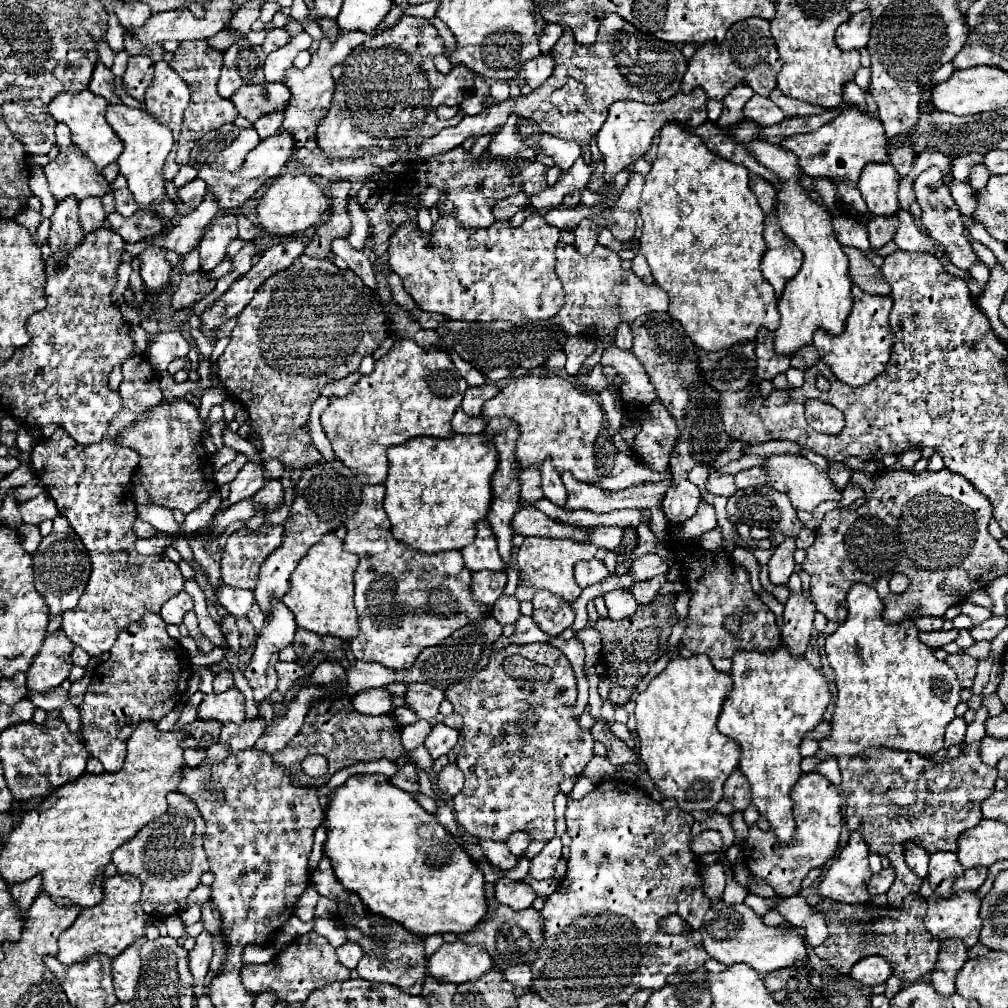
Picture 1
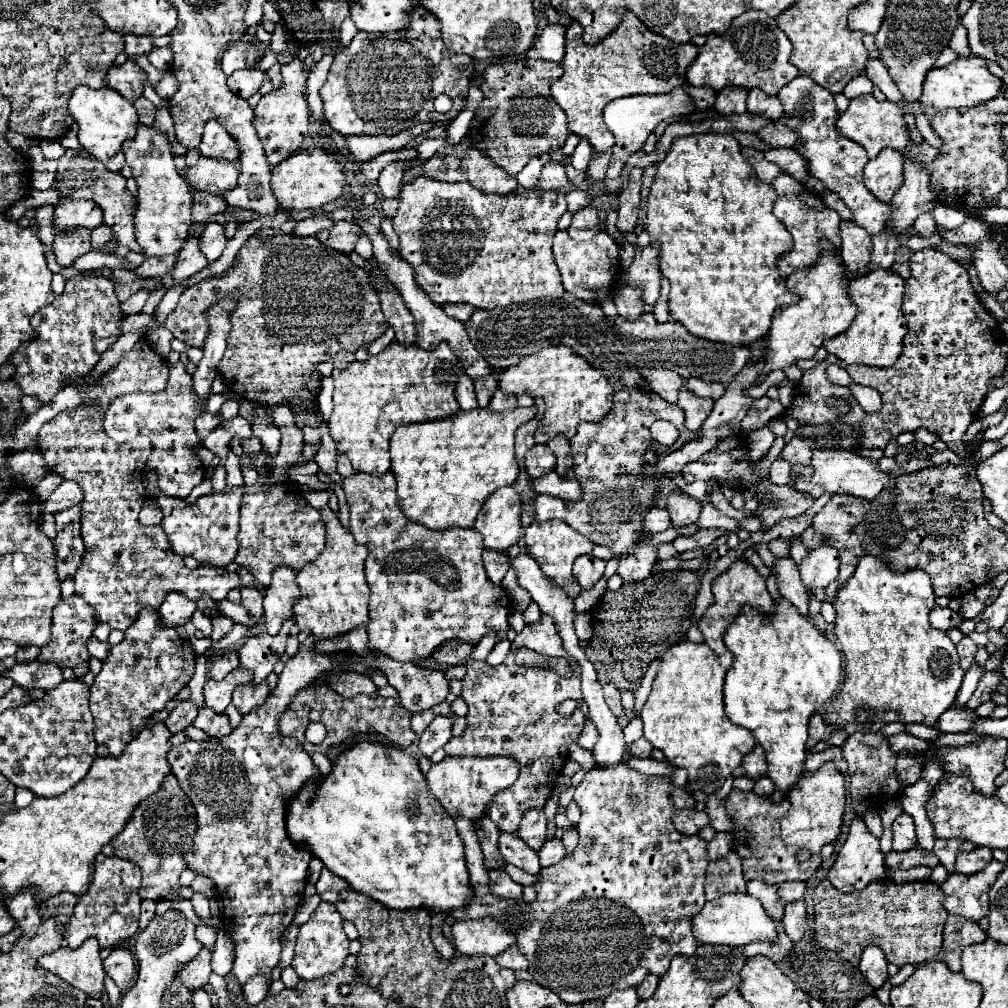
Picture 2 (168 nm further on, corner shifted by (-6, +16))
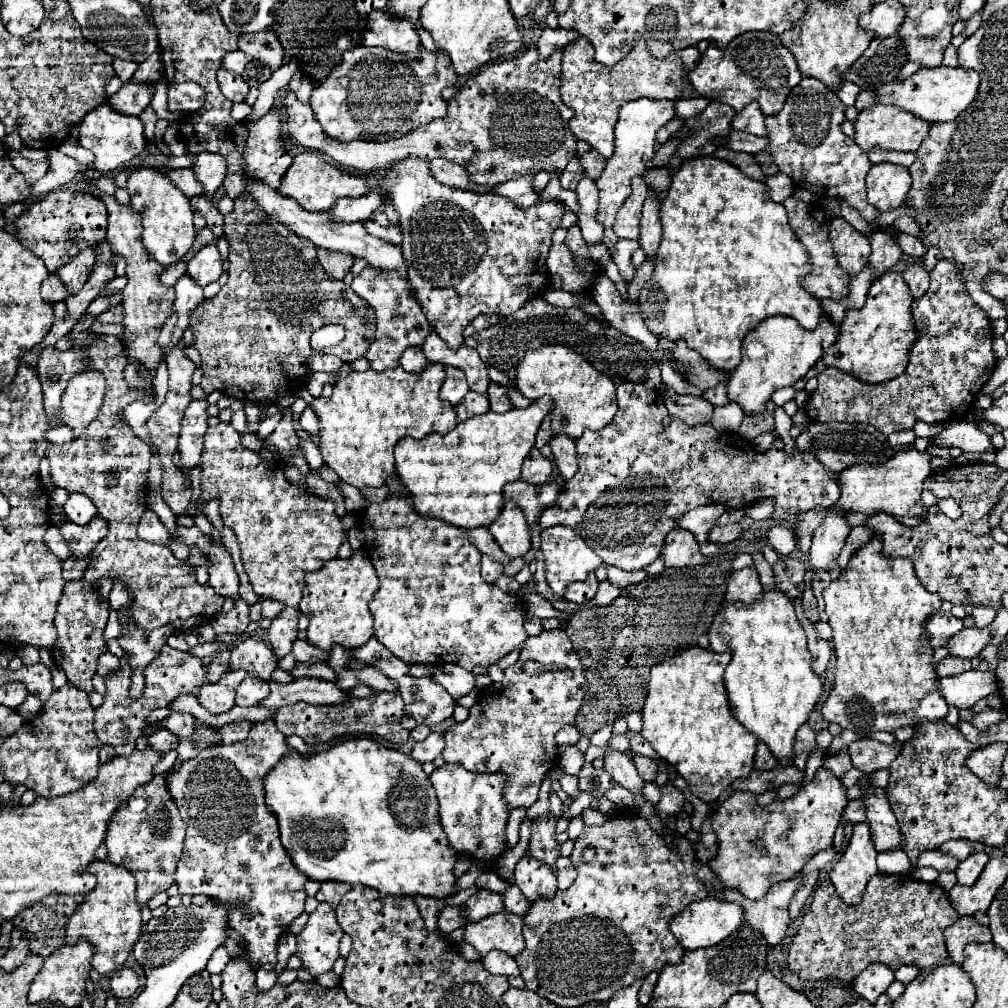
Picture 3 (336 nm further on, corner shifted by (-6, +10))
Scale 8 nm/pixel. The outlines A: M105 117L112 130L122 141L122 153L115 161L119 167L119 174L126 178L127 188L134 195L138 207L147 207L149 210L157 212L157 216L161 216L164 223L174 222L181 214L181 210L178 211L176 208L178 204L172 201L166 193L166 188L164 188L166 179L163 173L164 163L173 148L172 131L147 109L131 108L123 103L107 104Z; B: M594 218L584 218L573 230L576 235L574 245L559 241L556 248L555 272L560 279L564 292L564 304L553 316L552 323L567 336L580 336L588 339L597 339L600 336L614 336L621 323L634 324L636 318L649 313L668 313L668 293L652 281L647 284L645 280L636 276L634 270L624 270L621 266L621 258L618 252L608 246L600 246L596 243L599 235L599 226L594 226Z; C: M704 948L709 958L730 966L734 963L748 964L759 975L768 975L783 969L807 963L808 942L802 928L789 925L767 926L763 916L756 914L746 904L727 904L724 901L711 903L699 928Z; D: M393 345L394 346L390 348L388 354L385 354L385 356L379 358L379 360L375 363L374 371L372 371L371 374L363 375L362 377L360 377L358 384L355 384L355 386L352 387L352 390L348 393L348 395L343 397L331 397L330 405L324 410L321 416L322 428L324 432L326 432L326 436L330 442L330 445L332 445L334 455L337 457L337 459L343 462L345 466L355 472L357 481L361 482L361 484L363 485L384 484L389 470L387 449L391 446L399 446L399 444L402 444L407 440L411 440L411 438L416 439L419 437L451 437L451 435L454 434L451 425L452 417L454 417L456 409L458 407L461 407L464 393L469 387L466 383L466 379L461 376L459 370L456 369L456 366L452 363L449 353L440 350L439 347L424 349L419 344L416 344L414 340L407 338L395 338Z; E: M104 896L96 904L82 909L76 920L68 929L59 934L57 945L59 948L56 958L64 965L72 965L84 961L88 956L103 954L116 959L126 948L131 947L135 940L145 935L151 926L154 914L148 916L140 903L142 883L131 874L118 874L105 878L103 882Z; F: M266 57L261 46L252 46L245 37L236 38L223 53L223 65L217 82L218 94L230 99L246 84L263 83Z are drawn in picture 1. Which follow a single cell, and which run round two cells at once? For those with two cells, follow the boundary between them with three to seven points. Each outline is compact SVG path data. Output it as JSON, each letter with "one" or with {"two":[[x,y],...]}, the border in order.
{"A":"one","B":{"two":[[572,245],[582,254],[589,253],[597,245]]},"C":"one","D":"one","E":"one","F":"one"}

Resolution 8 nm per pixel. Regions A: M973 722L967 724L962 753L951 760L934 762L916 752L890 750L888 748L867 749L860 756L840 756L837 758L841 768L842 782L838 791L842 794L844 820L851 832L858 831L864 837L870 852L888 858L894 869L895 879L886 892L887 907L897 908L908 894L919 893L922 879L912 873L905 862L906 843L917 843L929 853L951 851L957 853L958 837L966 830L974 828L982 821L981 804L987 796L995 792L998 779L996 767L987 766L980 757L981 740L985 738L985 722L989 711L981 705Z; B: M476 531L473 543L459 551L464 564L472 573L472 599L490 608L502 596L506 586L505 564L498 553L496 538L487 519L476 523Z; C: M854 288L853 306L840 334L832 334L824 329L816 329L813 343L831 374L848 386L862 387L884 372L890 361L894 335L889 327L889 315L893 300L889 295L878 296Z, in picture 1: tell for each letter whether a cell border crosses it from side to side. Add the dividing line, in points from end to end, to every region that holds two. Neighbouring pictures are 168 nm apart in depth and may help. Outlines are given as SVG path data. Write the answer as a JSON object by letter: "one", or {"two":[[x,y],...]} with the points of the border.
{"A":"one","B":{"two":[[503,571],[480,570],[472,573]]},"C":"one"}

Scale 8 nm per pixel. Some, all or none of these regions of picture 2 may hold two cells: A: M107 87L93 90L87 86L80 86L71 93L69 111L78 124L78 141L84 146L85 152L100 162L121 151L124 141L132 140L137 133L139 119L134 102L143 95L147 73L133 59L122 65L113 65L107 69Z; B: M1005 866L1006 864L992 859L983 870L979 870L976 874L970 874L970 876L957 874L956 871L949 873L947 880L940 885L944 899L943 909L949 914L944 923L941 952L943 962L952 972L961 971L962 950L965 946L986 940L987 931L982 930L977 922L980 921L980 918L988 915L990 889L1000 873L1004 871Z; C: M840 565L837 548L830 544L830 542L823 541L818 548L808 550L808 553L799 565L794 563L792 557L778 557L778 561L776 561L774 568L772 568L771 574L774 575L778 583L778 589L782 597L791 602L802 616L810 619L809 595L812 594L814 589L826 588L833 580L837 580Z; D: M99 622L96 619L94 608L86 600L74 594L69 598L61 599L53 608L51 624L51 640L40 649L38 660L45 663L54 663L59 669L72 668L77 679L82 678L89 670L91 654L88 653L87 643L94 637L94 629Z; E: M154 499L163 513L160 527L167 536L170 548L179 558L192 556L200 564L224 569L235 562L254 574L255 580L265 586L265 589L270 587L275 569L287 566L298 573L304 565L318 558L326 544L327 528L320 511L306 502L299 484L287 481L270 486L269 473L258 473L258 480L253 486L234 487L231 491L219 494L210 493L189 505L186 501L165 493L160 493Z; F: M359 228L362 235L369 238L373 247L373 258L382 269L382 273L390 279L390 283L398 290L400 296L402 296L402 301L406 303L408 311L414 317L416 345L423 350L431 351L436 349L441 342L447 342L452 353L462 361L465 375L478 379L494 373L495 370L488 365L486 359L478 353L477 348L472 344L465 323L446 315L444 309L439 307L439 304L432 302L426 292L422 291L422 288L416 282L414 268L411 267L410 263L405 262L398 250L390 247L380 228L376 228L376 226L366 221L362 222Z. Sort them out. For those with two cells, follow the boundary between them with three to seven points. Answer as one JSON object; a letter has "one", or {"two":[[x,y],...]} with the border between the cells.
{"A":{"two":[[107,87],[111,87],[133,103]]},"B":{"two":[[949,915],[962,915],[976,922]]},"C":{"two":[[798,565],[800,579],[810,593]]},"D":"one","E":{"two":[[243,487],[239,504],[236,534],[238,548],[237,554],[234,557],[235,561]]},"F":"one"}

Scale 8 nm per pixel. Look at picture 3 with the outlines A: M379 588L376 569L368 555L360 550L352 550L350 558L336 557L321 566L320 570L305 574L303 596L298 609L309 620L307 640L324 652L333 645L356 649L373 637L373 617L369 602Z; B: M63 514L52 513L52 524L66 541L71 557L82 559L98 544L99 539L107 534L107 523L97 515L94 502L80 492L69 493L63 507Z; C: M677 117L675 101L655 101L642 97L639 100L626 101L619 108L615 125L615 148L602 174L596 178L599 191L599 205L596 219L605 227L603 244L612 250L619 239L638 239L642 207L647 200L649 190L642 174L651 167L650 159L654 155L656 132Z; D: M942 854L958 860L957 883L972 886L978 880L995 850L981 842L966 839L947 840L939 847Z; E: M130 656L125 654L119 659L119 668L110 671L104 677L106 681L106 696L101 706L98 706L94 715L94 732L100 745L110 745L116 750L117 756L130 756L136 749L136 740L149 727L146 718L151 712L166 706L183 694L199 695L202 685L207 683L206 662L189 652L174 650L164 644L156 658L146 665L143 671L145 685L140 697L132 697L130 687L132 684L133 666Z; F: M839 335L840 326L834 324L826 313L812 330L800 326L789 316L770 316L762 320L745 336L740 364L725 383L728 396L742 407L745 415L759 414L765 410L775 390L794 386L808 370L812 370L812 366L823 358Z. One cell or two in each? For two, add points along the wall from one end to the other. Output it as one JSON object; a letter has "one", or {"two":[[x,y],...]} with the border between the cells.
{"A":"one","B":{"two":[[96,514],[87,522],[81,524],[66,518]]},"C":{"two":[[641,175],[630,181],[630,193],[613,220],[613,232],[619,238]]},"D":{"two":[[990,855],[984,852],[974,852],[959,862]]},"E":"one","F":"one"}

